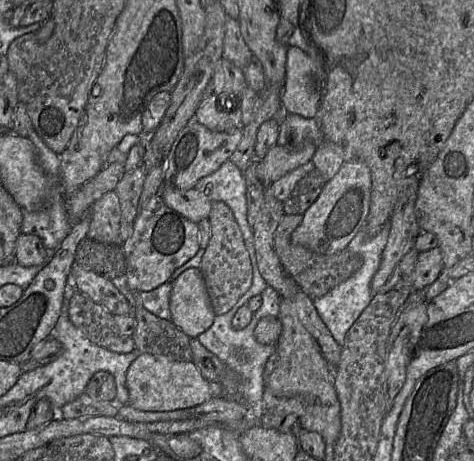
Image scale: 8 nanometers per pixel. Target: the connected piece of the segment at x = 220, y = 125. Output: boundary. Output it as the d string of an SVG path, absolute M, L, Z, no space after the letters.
M208 93L200 102L194 118L211 131L233 133L243 128L239 99L236 98L234 104L233 111L221 111L218 108L218 96Z

